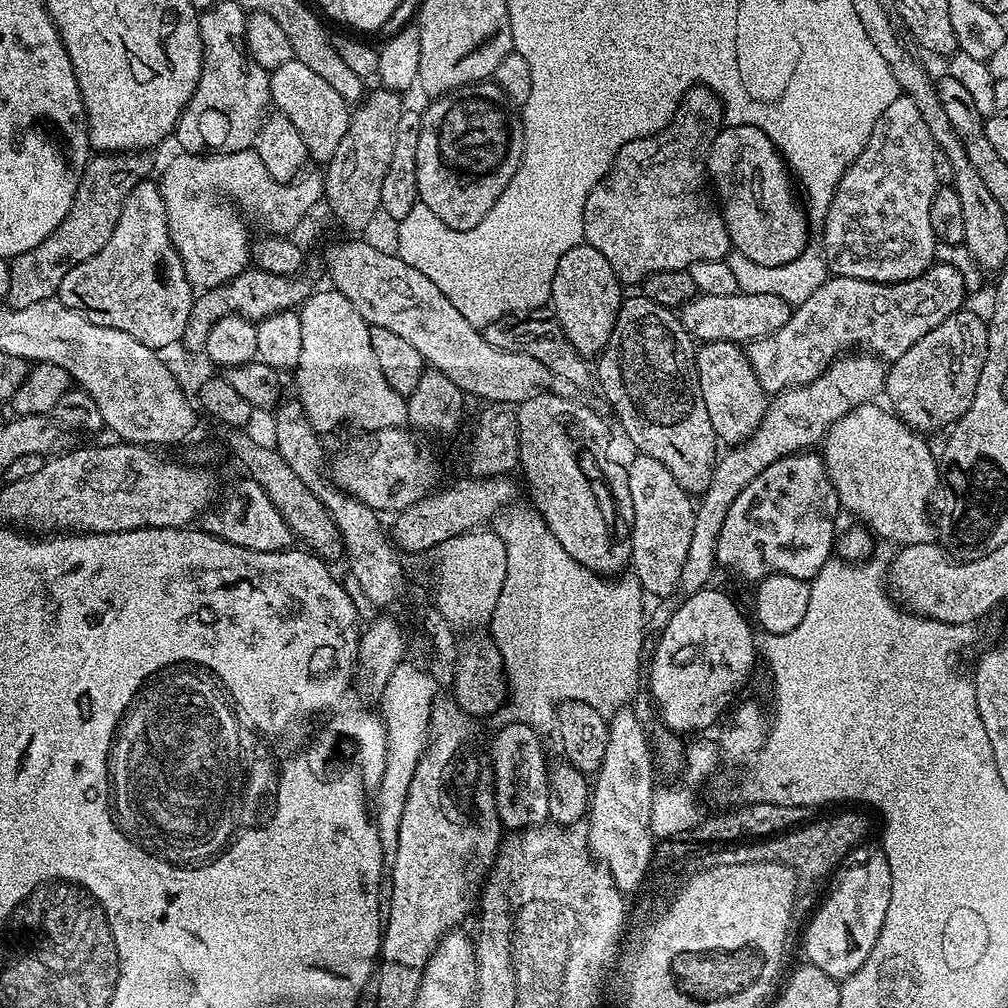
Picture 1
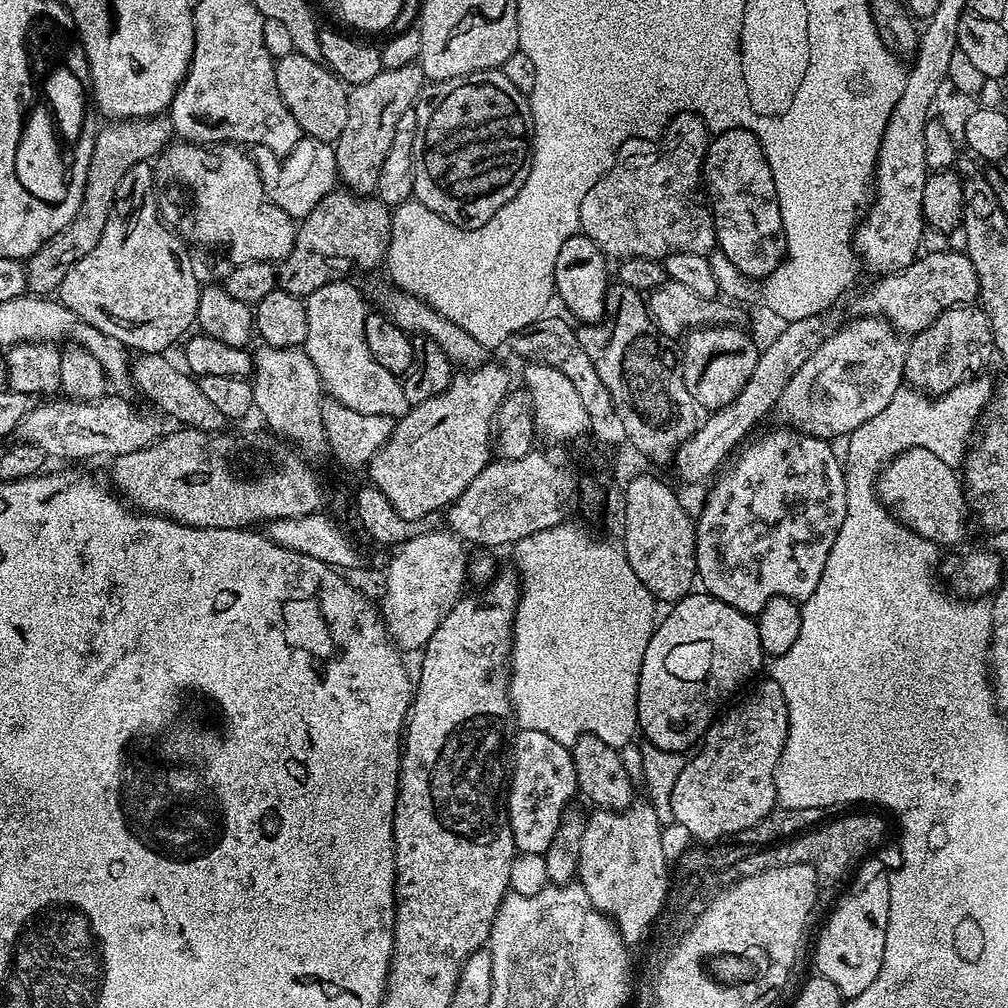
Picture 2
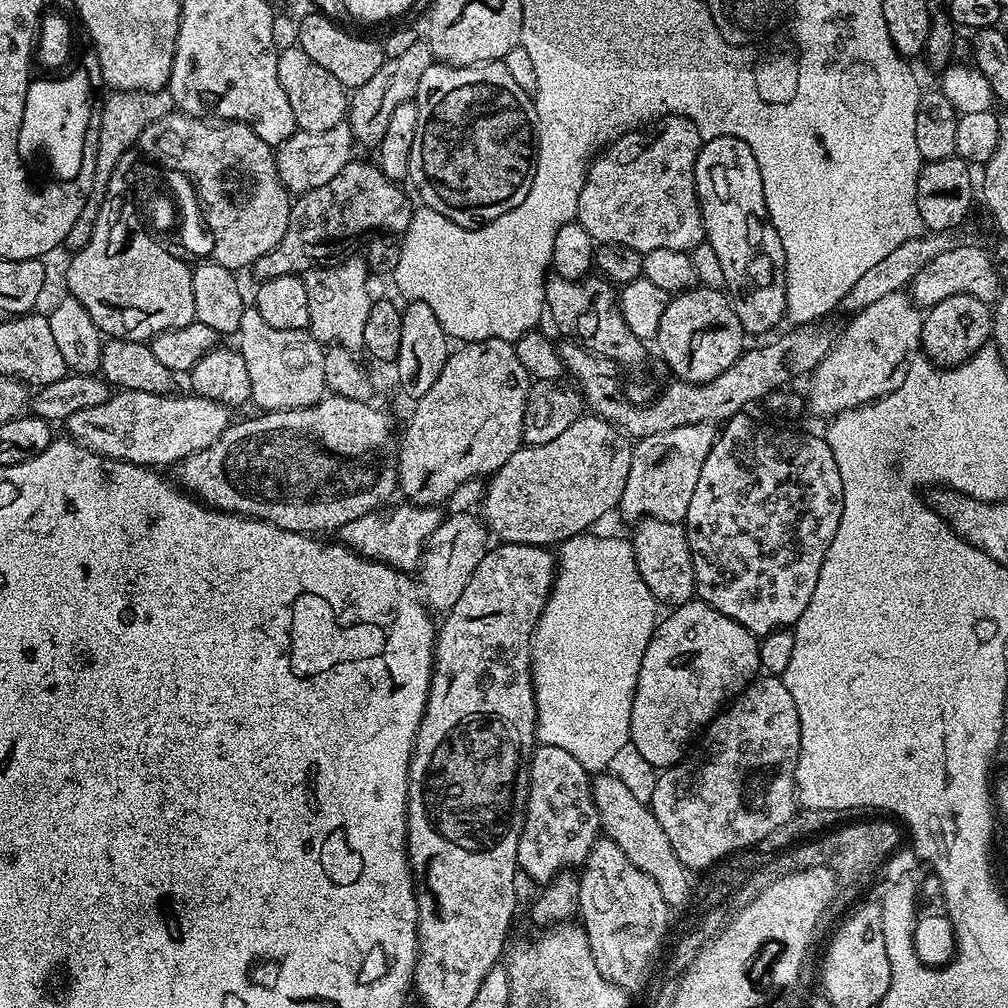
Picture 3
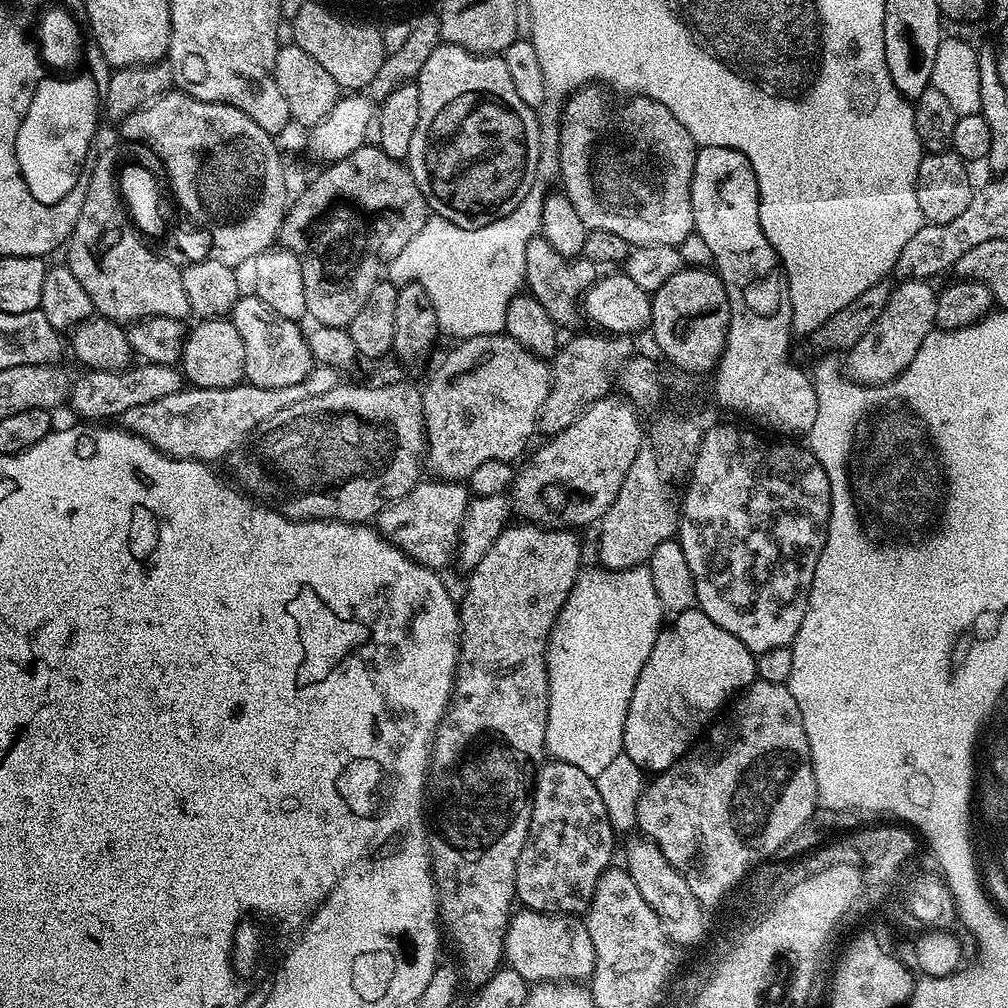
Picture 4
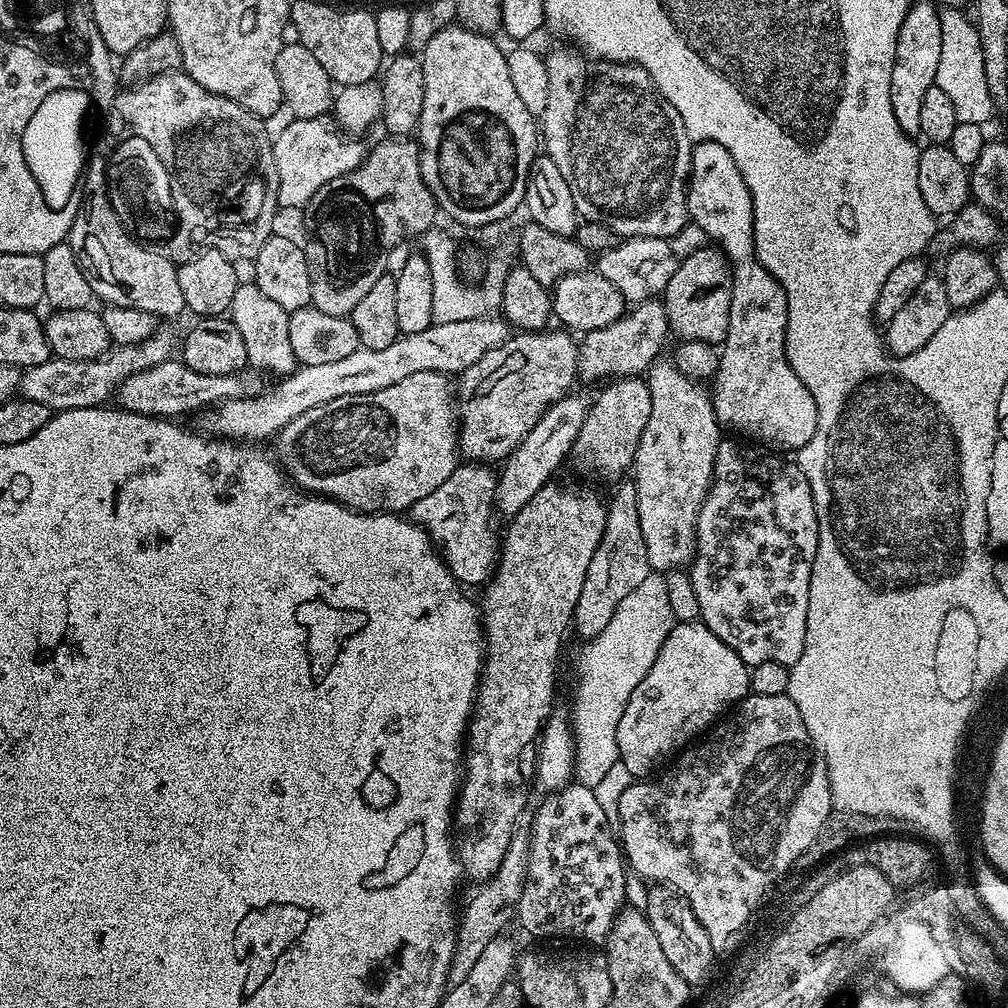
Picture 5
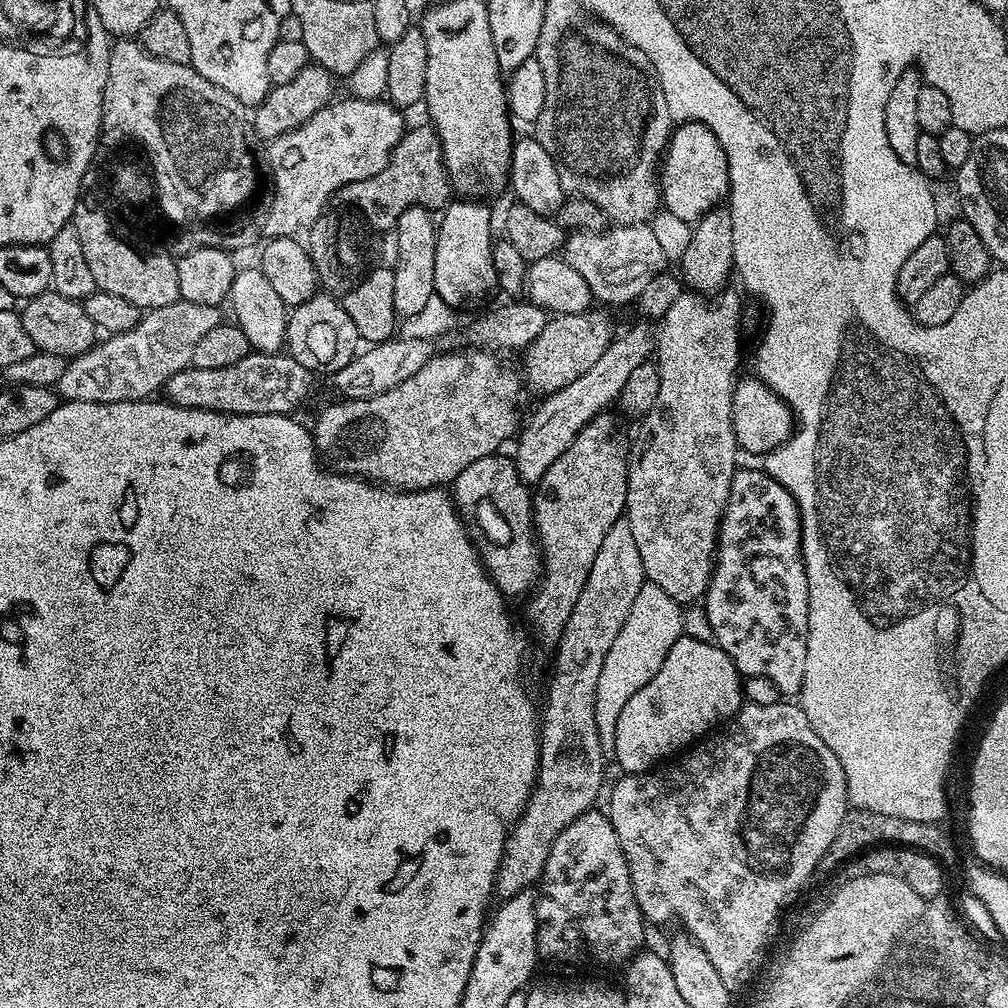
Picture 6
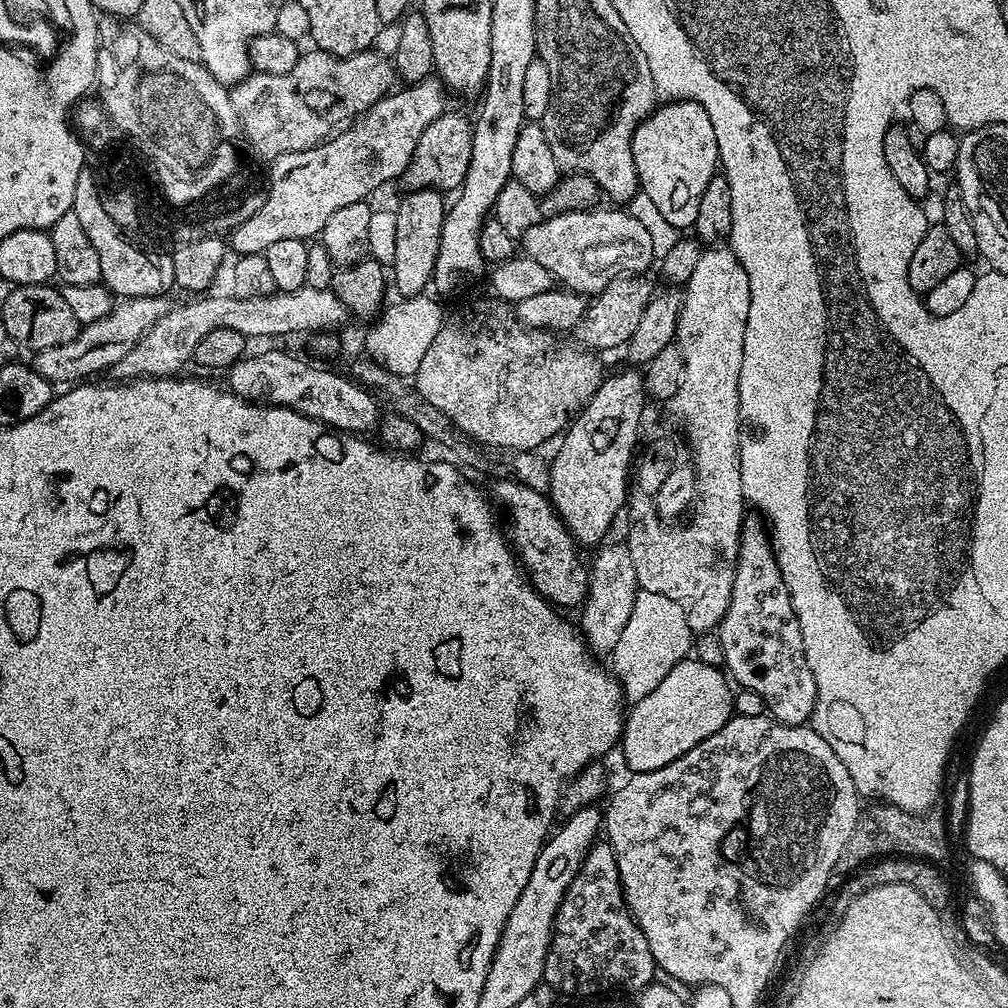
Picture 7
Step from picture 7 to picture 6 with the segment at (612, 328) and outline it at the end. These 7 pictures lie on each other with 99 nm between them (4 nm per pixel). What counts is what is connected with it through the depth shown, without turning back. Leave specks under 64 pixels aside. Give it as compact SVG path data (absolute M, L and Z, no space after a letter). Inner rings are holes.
M589 310L578 314L566 314L565 316L553 315L547 326L523 349L524 368L522 376L534 391L539 394L547 394L562 390L562 386L570 386L574 378L582 378L602 354L611 346L614 339L612 332L612 320L604 312Z

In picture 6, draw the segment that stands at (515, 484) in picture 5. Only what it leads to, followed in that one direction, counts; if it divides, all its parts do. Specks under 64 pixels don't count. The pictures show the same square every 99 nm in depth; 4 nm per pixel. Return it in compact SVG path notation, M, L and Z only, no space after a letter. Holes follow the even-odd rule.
M636 324L629 332L617 335L611 346L582 374L582 378L574 378L570 386L562 386L562 390L547 393L544 400L536 408L532 417L519 429L520 445L514 451L516 470L520 479L529 486L540 483L542 474L554 466L554 458L566 454L570 442L587 426L595 416L611 409L619 401L622 386L626 386L626 378L634 374L635 368L642 366L653 355L654 332L644 324Z

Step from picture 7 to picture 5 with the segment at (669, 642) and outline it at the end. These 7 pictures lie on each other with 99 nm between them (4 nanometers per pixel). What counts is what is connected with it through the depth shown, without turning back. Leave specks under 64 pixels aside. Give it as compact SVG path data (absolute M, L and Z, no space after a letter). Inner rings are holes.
M660 574L642 578L638 590L630 590L626 598L614 610L610 622L580 652L576 660L576 689L572 692L572 738L576 742L576 763L574 776L588 788L596 788L610 771L610 766L620 759L618 750L618 722L622 722L622 710L630 702L630 694L646 678L666 634L677 623L670 610L666 595L666 582Z

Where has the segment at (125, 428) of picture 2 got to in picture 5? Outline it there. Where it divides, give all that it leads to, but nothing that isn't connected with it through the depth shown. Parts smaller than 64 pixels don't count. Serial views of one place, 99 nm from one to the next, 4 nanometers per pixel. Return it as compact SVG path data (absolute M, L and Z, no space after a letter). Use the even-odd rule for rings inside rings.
M489 314L462 322L441 324L434 322L426 330L418 330L418 334L401 336L382 350L357 347L352 353L346 353L336 360L316 360L300 364L296 371L277 383L280 385L273 392L265 390L258 396L223 400L220 404L207 409L203 413L205 428L203 431L213 437L233 442L264 442L260 440L279 433L291 420L298 418L298 414L306 414L306 410L314 410L314 406L334 402L334 398L386 390L386 386L394 386L410 374L462 373L482 354L486 354L486 350L497 348L508 339L510 335L508 321L503 318L495 320L494 317L495 315Z

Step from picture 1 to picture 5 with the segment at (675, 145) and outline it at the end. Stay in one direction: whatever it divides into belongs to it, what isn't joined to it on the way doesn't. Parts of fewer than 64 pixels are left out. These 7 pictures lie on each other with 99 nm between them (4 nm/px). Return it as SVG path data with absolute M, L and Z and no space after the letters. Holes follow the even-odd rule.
M571 47L568 48L556 48L546 56L546 74L550 74L550 95L546 98L546 110L538 117L543 151L556 163L562 178L566 178L566 186L570 186L570 194L574 194L574 206L584 220L593 220L599 224L610 226L610 230L614 230L617 237L620 238L645 236L646 238L671 240L690 220L688 215L688 179L692 175L694 141L689 129L674 110L674 106L666 103L660 93L653 89L652 80L637 71L633 65L613 64L610 60L585 58L579 51L573 50Z

